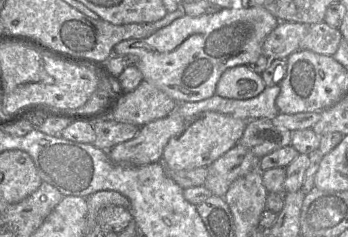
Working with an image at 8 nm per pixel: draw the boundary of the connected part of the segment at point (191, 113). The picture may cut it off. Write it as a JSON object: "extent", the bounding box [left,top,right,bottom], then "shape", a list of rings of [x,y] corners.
{"extent":[175,85,280,121],"shape":[[[274,85],[266,86],[259,95],[245,100],[223,98],[214,94],[212,97],[196,102],[178,103],[175,111],[185,119],[191,119],[206,111],[213,111],[245,121],[260,118],[271,120],[279,113],[276,106],[279,92],[280,85]]]}

